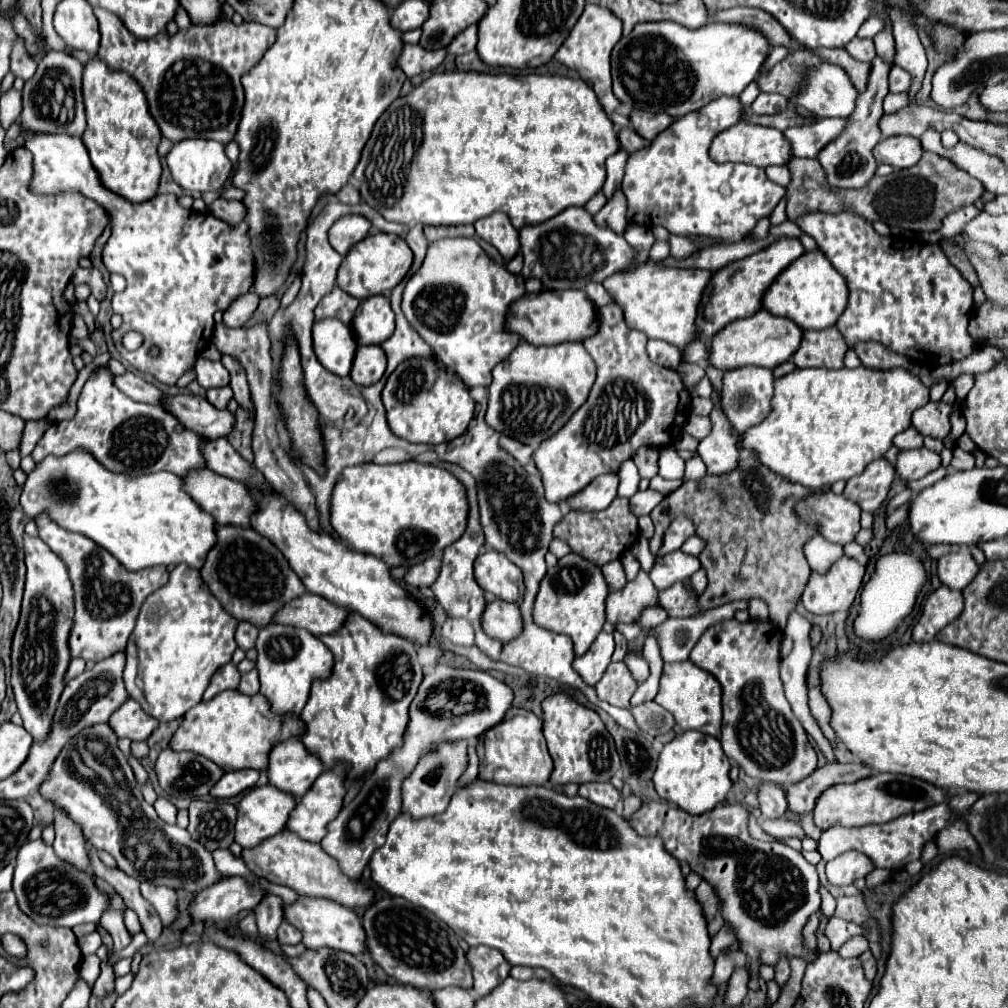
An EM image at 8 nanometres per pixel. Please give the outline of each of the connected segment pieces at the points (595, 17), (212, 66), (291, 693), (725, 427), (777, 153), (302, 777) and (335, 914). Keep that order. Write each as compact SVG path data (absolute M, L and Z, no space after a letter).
M587 4L581 18L573 26L571 34L563 42L563 46L557 50L555 60L565 64L567 68L573 68L581 74L585 82L595 90L603 110L607 114L613 114L615 108L619 106L619 100L611 92L611 50L621 38L621 20L605 6L599 4Z
M95 8L93 12L99 20L99 30L101 30L101 48L97 56L107 64L109 70L127 72L131 78L137 80L137 84L143 88L147 96L149 112L165 138L169 138L171 142L179 142L181 138L205 138L205 140L217 140L221 144L229 144L233 140L243 106L241 76L249 72L253 64L257 64L259 58L265 54L265 50L275 42L273 28L257 22L243 22L241 26L235 26L229 18L221 16L217 22L209 26L191 24L189 30L177 30L175 36L169 36L167 30L163 30L153 38L139 40L123 26L123 22L115 14L101 8Z
M265 626L259 630L257 642L257 672L259 672L259 694L263 694L277 716L299 714L309 698L309 682L313 678L323 678L333 666L333 654L327 646L321 646L313 634L307 630L297 630L293 626Z
M715 388L711 394L711 400L713 400L713 410L709 418L713 422L713 430L707 438L699 442L697 454L705 462L707 474L723 476L733 472L739 466L739 450L737 450L737 438L735 438L737 434L729 424L729 420L725 418L725 414L721 412L721 398Z
M737 122L713 138L709 148L709 158L713 162L743 162L743 164L753 164L757 168L767 168L767 166L781 166L791 156L789 156L789 144L785 142L779 130Z
M297 736L277 744L269 754L269 782L283 792L301 798L323 772L323 764L315 754L301 746Z
M299 896L293 904L283 906L283 918L301 930L303 934L303 944L305 948L333 948L333 950L343 950L355 956L361 956L365 952L365 930L361 926L361 918L347 906L333 902L329 898L305 898Z

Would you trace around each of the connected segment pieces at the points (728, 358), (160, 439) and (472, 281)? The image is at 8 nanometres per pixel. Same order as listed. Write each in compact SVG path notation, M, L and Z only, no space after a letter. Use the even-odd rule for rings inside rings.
M763 308L749 318L731 322L729 326L725 326L721 332L713 336L709 364L719 370L735 370L749 364L773 370L775 366L787 362L797 352L801 338L803 338L803 330L793 320L773 316Z
M107 364L97 366L91 372L79 394L77 414L71 420L61 420L49 426L49 430L43 434L31 454L35 462L41 462L41 458L45 458L47 454L61 456L69 450L83 446L107 470L123 474L149 474L167 470L177 476L183 476L191 468L205 466L203 456L199 452L199 444L203 440L201 436L183 428L181 422L169 412L165 412L161 406L149 406L131 400L113 384L113 378L115 376ZM135 414L139 428L129 428L131 420L135 420Z
M443 238L427 248L427 256L421 268L409 278L401 310L407 322L417 330L417 334L433 348L433 354L439 364L447 370L453 370L461 376L467 388L473 386L489 386L491 370L503 358L511 354L511 350L519 344L517 334L507 334L505 316L509 306L525 294L525 278L521 274L511 274L505 264L495 262L475 238Z

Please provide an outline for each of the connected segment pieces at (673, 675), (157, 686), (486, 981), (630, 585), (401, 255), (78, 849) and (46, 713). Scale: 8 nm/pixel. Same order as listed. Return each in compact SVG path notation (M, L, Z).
M691 660L663 666L661 686L659 686L659 694L655 702L673 714L675 724L683 732L699 730L713 738L721 736L721 684L717 682L713 674L701 670Z
M179 564L171 572L169 582L143 602L135 630L131 632L125 650L129 666L125 664L123 670L129 696L159 722L181 718L201 702L215 670L231 662L237 648L235 628L237 620L229 618L217 598L201 586L199 570Z
M487 946L471 948L467 960L473 968L473 978L475 978L473 990L479 998L487 996L493 988L497 988L509 976L511 970L511 964L497 950Z
M639 570L633 582L627 582L625 588L611 592L605 600L605 616L607 622L639 622L641 612L647 606L659 606L657 590L649 582L645 570Z
M371 232L367 238L357 242L343 258L341 270L337 274L337 286L359 300L377 294L387 294L405 278L411 268L411 262L413 254L403 238L385 232Z
M55 810L55 818L57 822L61 822L61 826L55 828L55 842L53 842L53 850L55 854L71 864L73 868L85 872L89 868L89 858L85 854L85 836L81 834L81 826L77 826L75 822L69 822L69 818L65 818L61 814L61 810Z
M29 534L23 536L23 550L25 550L25 566L27 566L27 582L25 582L25 596L21 608L21 620L17 626L17 634L13 638L13 670L11 670L11 686L15 692L15 700L19 706L19 714L23 718L23 728L35 738L41 740L49 734L49 722L53 718L53 710L57 708L59 696L63 692L63 674L69 666L69 626L73 620L73 588L69 586L69 574L63 562L45 546L41 538L33 538Z

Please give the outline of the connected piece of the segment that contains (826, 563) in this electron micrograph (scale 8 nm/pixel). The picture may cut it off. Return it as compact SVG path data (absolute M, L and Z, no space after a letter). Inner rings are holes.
M819 534L809 538L803 546L803 554L809 562L809 566L817 572L827 572L827 568L843 556L843 548L839 544L833 544L825 538L821 538Z

